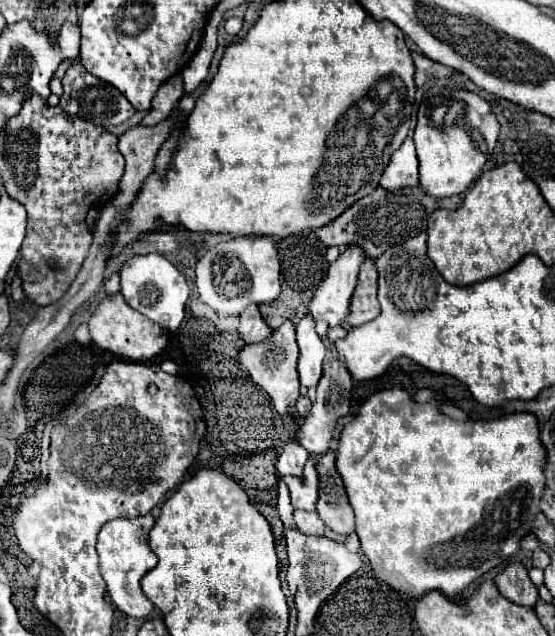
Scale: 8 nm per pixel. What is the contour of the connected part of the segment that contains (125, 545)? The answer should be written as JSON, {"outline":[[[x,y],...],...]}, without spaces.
{"outline":[[[143,515],[135,519],[115,519],[103,525],[97,537],[97,553],[99,553],[99,569],[103,581],[107,583],[107,591],[111,601],[127,615],[135,619],[147,619],[153,611],[153,603],[141,593],[139,579],[157,565],[157,555],[149,549],[147,535],[155,525],[153,515]]]}

